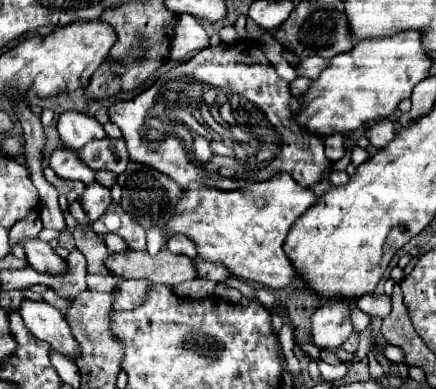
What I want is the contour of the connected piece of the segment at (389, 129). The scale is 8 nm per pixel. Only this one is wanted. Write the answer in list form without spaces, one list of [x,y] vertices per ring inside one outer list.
[[[383,118],[379,122],[373,122],[367,136],[369,136],[369,142],[375,148],[383,148],[395,138],[395,124],[391,120],[387,120],[387,118]]]

